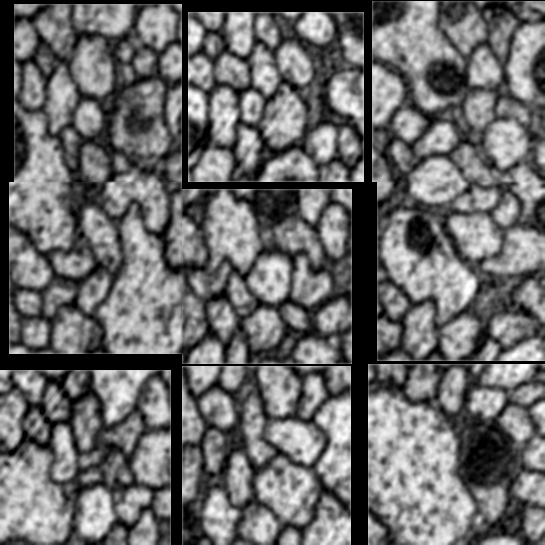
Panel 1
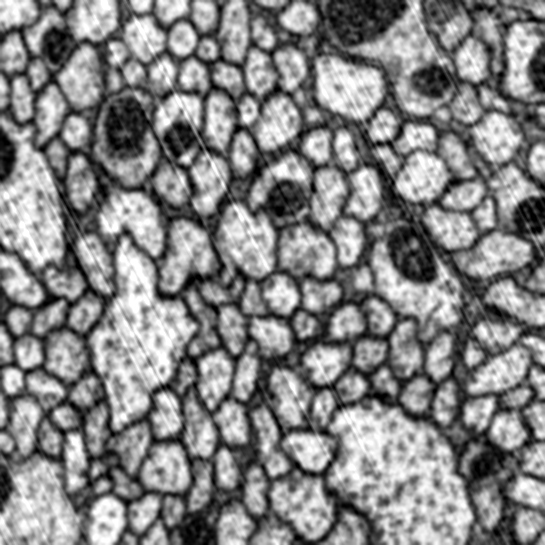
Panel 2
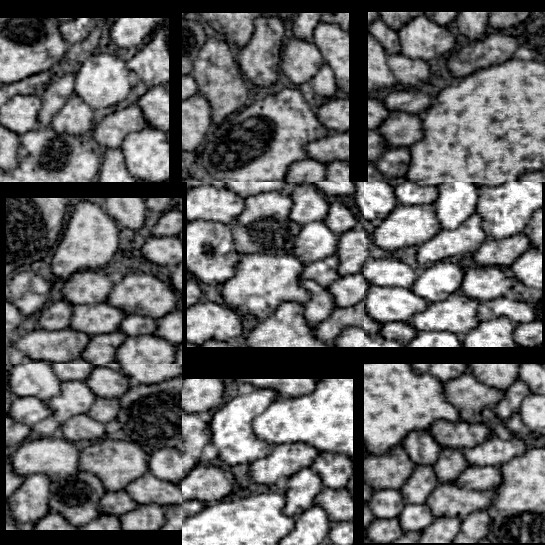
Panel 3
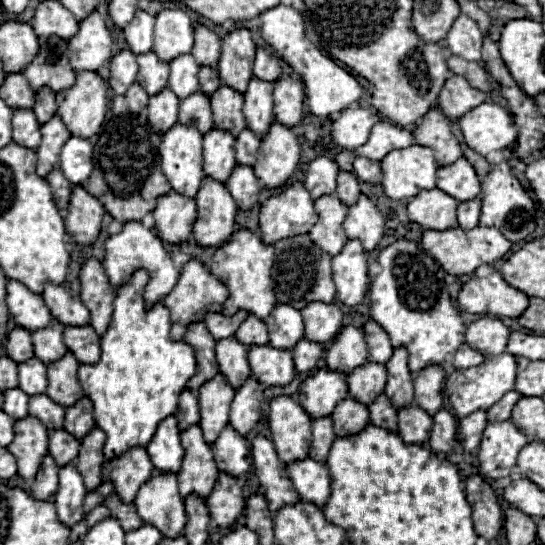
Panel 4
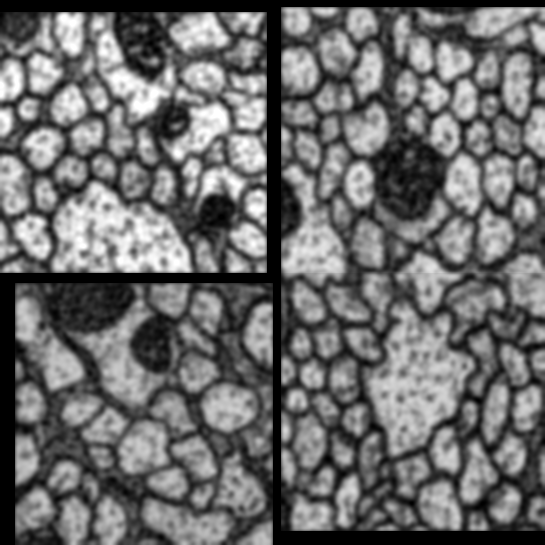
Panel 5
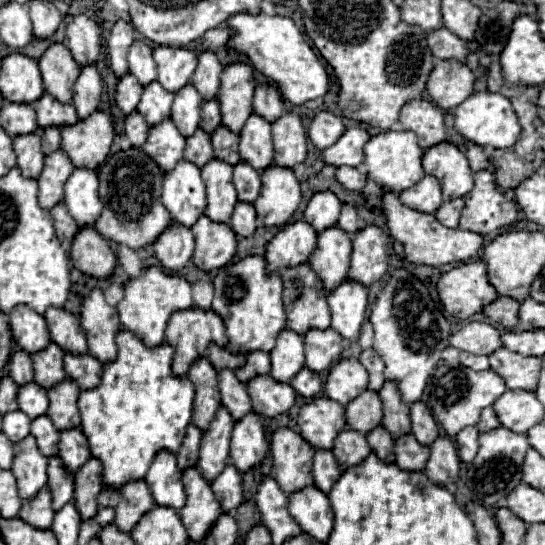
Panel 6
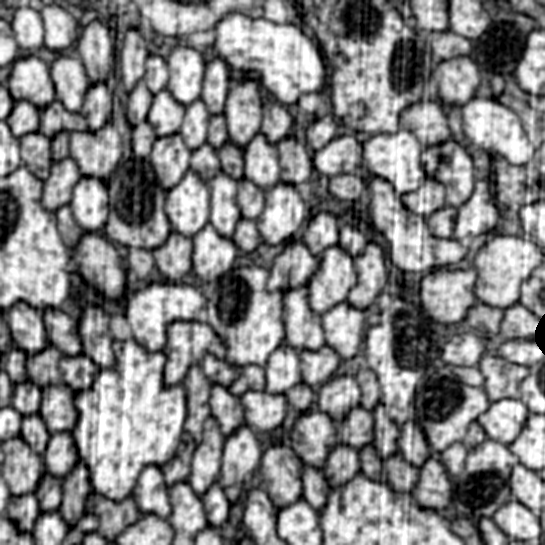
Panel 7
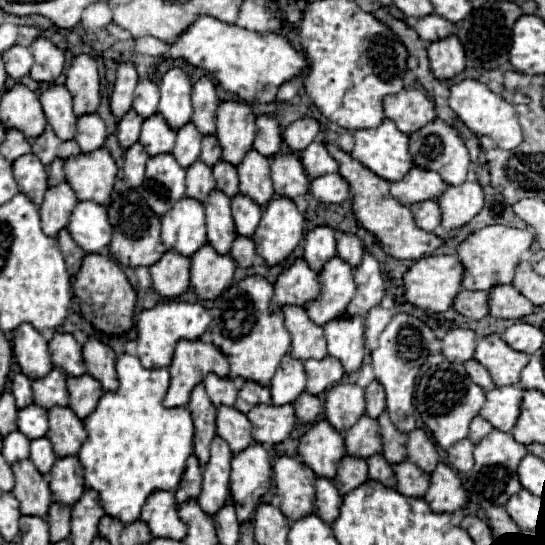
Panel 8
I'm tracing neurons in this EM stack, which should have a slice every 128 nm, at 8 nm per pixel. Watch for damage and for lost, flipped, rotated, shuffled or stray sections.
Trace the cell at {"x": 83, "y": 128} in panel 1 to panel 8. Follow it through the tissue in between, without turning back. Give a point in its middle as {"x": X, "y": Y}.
{"x": 89, "y": 226}

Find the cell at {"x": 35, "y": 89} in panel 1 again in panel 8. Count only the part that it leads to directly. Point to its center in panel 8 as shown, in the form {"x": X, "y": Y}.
{"x": 31, "y": 175}

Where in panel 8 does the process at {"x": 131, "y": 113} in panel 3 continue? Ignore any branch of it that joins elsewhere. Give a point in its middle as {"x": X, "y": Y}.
{"x": 409, "y": 110}

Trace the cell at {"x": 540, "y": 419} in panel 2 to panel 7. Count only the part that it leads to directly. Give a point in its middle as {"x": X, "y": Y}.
{"x": 505, "y": 421}

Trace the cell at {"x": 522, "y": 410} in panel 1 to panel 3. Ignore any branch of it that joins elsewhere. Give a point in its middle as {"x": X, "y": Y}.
{"x": 423, "y": 40}

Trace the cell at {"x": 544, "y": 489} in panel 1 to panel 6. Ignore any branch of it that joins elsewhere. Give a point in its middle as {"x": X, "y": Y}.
{"x": 533, "y": 507}

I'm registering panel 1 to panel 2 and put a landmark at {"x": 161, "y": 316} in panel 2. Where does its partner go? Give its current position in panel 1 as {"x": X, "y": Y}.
{"x": 169, "y": 307}

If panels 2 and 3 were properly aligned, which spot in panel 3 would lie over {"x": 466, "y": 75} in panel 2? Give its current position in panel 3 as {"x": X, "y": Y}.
{"x": 45, "y": 115}

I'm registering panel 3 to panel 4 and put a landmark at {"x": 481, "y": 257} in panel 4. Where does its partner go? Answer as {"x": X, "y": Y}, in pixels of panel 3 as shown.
{"x": 224, "y": 79}

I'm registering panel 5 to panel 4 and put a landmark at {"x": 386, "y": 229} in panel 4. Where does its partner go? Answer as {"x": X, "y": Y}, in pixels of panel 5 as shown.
{"x": 128, "y": 512}

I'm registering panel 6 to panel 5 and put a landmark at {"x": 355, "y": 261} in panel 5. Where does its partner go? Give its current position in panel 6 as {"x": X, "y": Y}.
{"x": 75, "y": 255}

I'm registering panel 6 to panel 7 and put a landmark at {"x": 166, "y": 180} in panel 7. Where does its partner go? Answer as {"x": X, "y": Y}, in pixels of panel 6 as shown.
{"x": 161, "y": 186}

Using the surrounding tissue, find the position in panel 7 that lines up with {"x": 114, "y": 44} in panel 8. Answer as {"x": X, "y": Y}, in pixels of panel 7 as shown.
{"x": 126, "y": 36}

